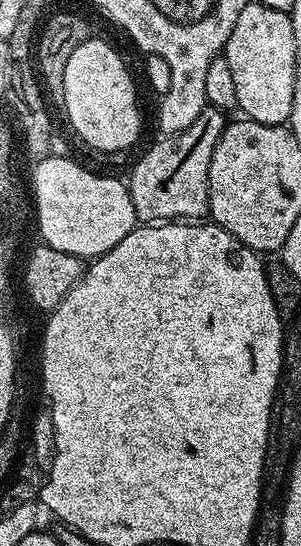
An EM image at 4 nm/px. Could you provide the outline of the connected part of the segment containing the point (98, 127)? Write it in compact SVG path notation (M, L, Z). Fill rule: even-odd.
M97 35L90 36L88 41L79 43L67 59L67 67L63 71L63 99L66 115L72 132L82 137L88 148L100 149L108 155L114 155L120 149L129 149L137 141L141 133L141 113L137 110L137 89L133 86L133 77L125 66L125 61L105 41L100 41Z

